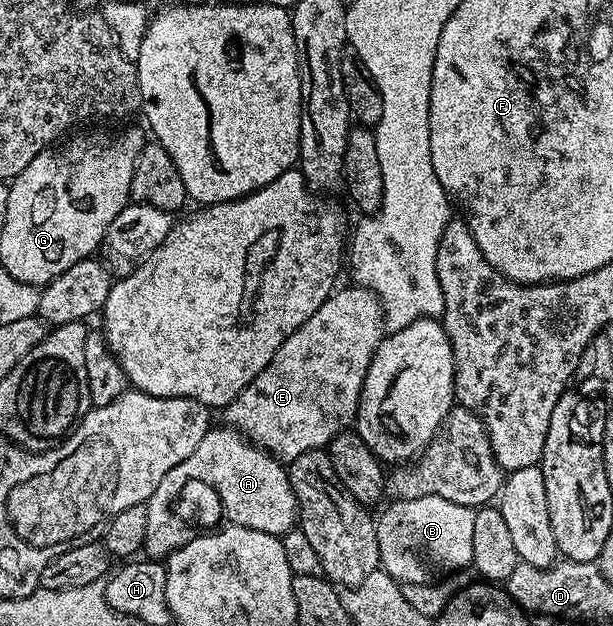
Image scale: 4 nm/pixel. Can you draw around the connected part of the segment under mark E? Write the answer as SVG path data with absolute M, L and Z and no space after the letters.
M337 288L331 297L278 347L274 359L241 391L229 405L224 406L223 424L253 441L260 449L272 454L281 463L290 463L306 451L324 449L339 433L355 422L364 390L366 371L370 367L376 348L386 336L384 309L371 289Z

